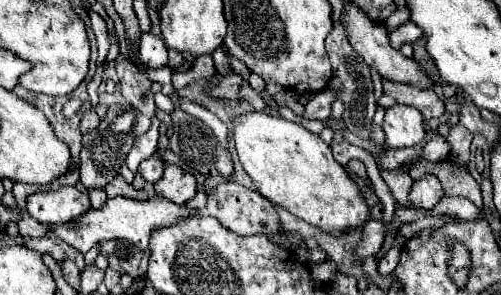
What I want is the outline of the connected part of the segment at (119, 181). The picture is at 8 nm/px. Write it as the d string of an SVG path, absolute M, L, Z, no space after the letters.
M117 175L111 183L107 183L105 193L107 193L107 197L117 197L117 195L125 195L125 197L133 197L133 199L137 197L137 191L133 191L133 187L129 183L125 183L121 175Z

